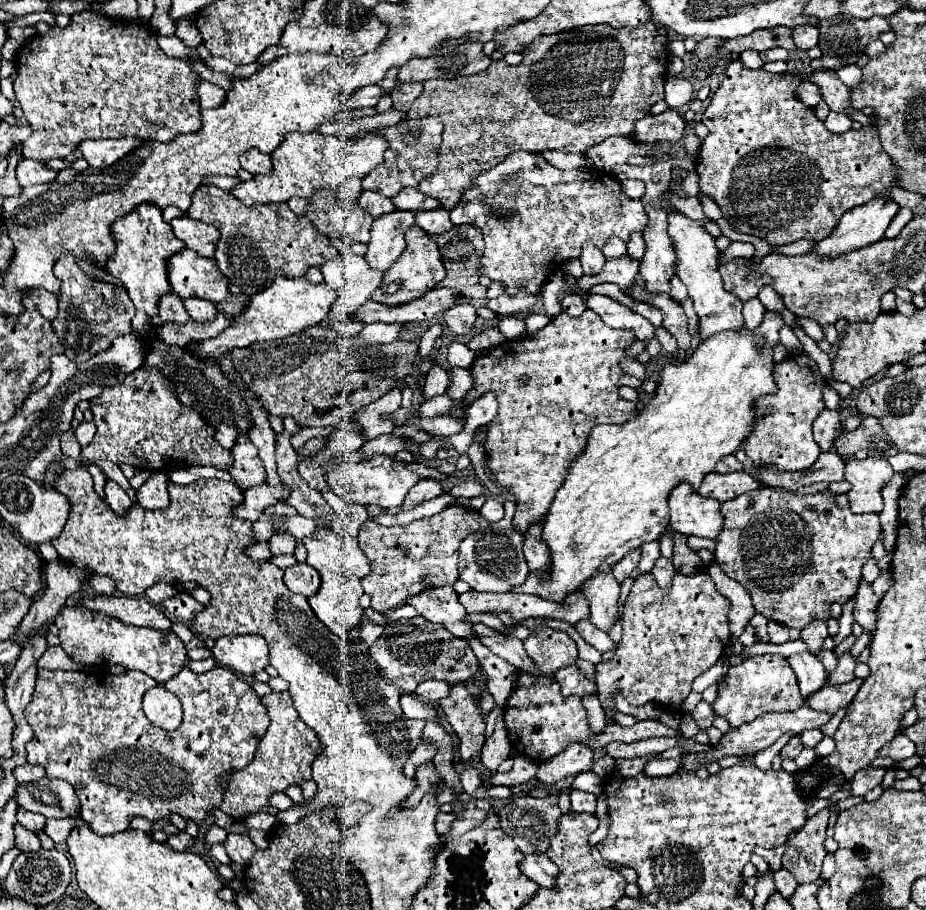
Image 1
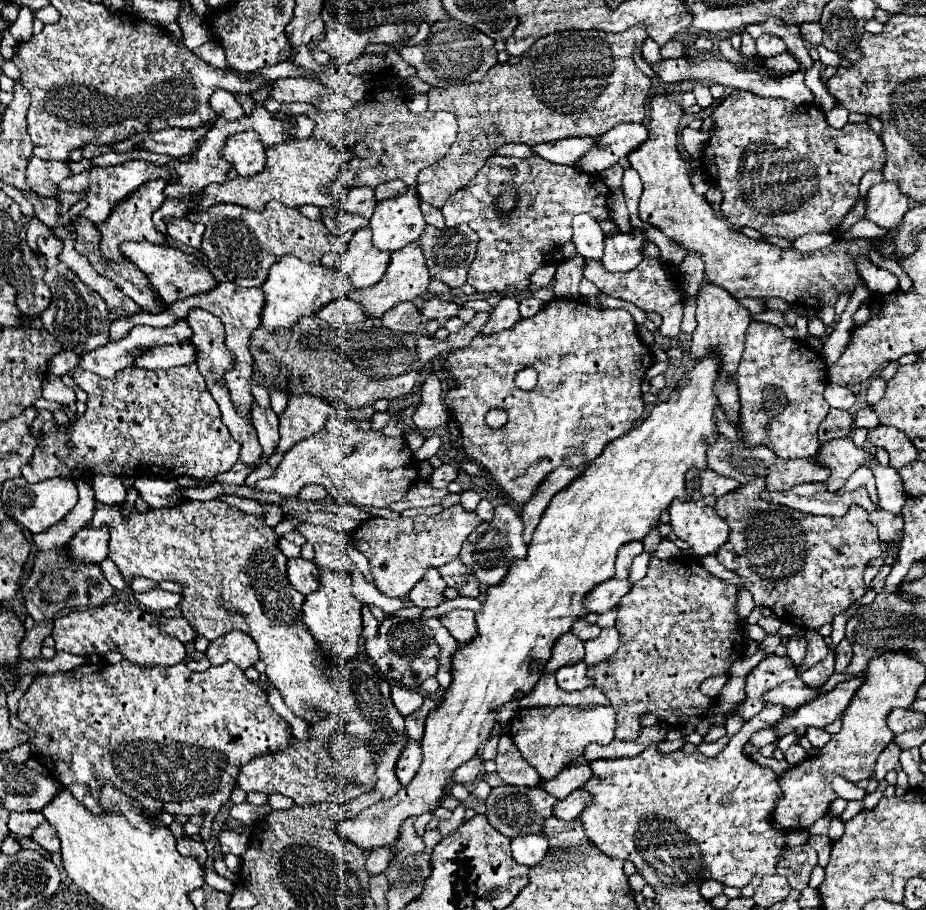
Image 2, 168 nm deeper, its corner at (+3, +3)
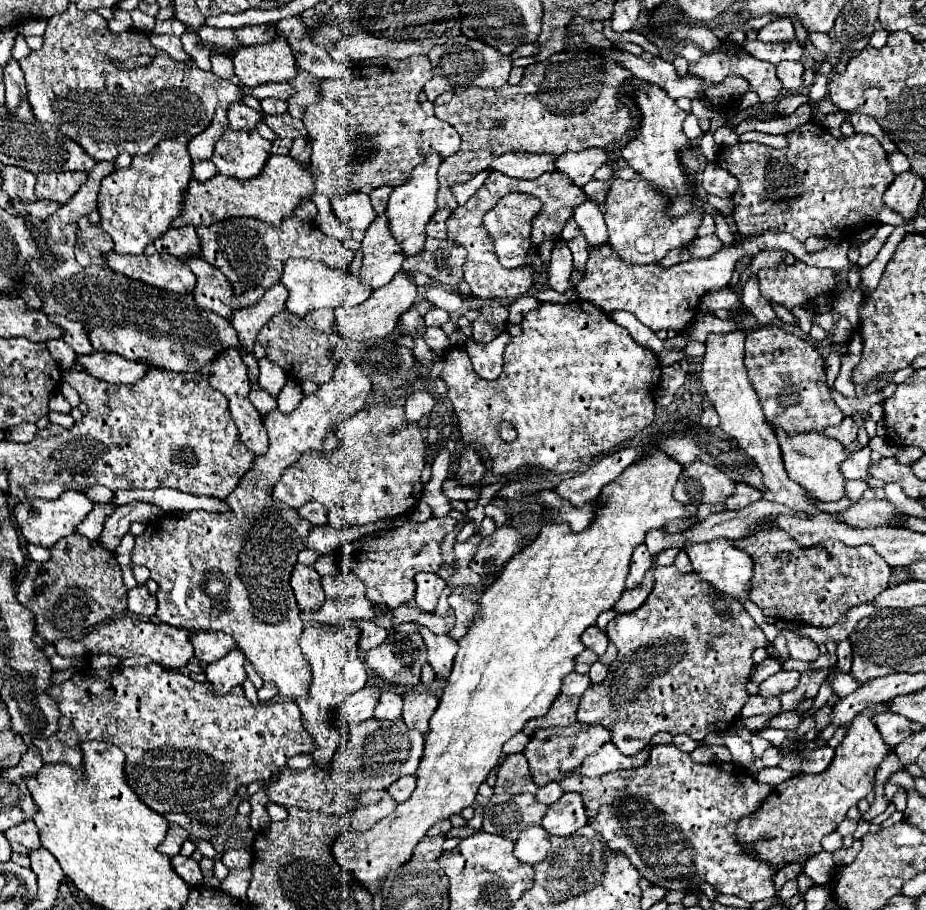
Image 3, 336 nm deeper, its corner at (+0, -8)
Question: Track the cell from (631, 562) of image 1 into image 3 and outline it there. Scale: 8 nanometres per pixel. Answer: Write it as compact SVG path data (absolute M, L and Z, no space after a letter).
M644 545L636 547L630 559L630 571L626 577L626 589L634 589L640 585L644 573L654 565L654 557L648 555L648 549Z

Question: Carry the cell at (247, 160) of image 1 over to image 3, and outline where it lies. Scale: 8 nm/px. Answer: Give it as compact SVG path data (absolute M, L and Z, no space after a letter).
M228 129L214 147L212 163L222 175L248 181L264 169L264 163L270 157L270 147L272 143L260 137L256 129Z

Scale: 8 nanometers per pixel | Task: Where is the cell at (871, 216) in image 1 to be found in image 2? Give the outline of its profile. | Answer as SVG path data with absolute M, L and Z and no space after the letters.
M881 182L869 190L865 218L881 228L893 230L903 222L909 210L909 198L899 190L897 182Z

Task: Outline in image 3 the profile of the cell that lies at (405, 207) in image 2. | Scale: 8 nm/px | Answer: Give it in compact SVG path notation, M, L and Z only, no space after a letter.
M428 153L426 161L422 165L418 165L412 171L412 177L406 185L396 187L388 199L388 207L386 207L386 217L388 217L388 229L392 233L392 237L396 239L396 243L402 247L404 255L418 255L424 249L426 243L426 223L430 221L430 217L436 213L436 191L438 191L438 179L436 179L436 171L438 165L442 163L442 157L438 153Z

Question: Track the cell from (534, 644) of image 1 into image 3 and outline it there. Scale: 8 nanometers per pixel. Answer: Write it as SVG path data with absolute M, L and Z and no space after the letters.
M584 649L576 659L574 659L574 665L576 665L576 671L578 673L588 673L588 669L590 669L590 665L596 661L598 657L592 653L592 651L588 651L588 649Z

